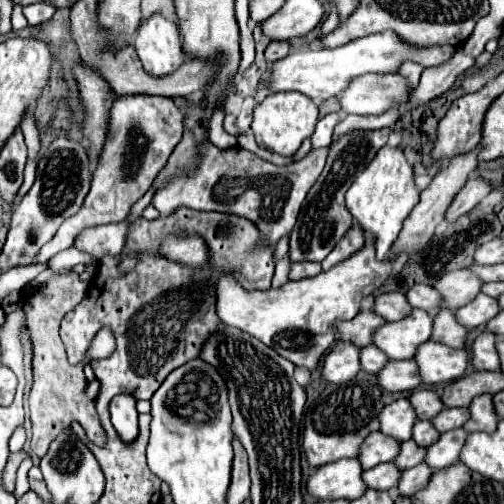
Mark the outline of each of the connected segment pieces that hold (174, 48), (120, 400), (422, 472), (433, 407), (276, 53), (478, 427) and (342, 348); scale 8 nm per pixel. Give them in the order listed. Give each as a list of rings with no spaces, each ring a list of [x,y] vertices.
[[[153,13],[139,25],[133,47],[143,69],[155,77],[171,73],[185,61],[179,43],[179,29],[161,13]]]
[[[117,395],[111,401],[111,423],[123,443],[133,443],[139,435],[135,399],[129,395]]]
[[[421,463],[421,465],[413,467],[413,469],[403,471],[401,485],[399,485],[397,489],[399,489],[401,495],[409,495],[409,497],[411,497],[413,493],[421,491],[421,489],[429,483],[431,475],[433,475],[433,469],[431,469],[427,463]]]
[[[431,389],[415,391],[415,393],[409,397],[409,401],[411,401],[411,405],[415,407],[419,419],[433,419],[435,415],[439,415],[439,413],[445,409],[441,397],[439,397],[435,391],[431,391]]]
[[[271,41],[269,47],[265,49],[265,59],[267,63],[273,63],[281,57],[287,57],[289,55],[289,43],[287,41]]]
[[[485,393],[481,397],[475,397],[473,403],[469,405],[469,411],[471,411],[471,419],[469,419],[469,423],[463,425],[463,429],[467,429],[469,433],[473,433],[473,431],[493,433],[497,429],[499,417],[495,413],[493,395]]]
[[[337,341],[333,345],[333,349],[329,351],[329,355],[325,357],[325,363],[323,363],[321,373],[323,373],[325,381],[329,381],[329,383],[345,383],[345,381],[353,379],[361,369],[359,353],[361,353],[361,349],[357,345]]]

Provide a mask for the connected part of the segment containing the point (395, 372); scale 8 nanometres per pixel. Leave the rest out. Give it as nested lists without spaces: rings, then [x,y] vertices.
[[[389,361],[385,369],[381,369],[379,385],[387,391],[415,391],[421,385],[421,377],[417,371],[417,363],[409,361]]]

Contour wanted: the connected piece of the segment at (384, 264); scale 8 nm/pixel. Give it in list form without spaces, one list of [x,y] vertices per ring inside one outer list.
[[[365,241],[365,247],[351,259],[343,261],[343,265],[335,265],[333,269],[329,269],[327,273],[319,273],[317,277],[289,281],[279,289],[247,291],[239,285],[233,273],[223,271],[215,283],[215,307],[219,319],[225,325],[237,327],[257,337],[297,367],[315,371],[325,351],[337,341],[335,323],[339,319],[353,319],[359,313],[359,301],[379,289],[391,275],[391,271],[393,261],[389,261],[389,257],[385,257],[385,261],[377,261],[373,257],[373,245]]]

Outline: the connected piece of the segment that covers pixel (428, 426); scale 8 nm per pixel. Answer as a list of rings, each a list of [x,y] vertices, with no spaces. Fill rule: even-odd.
[[[417,421],[413,427],[413,441],[421,447],[429,447],[437,441],[439,431],[433,427],[431,421]]]

